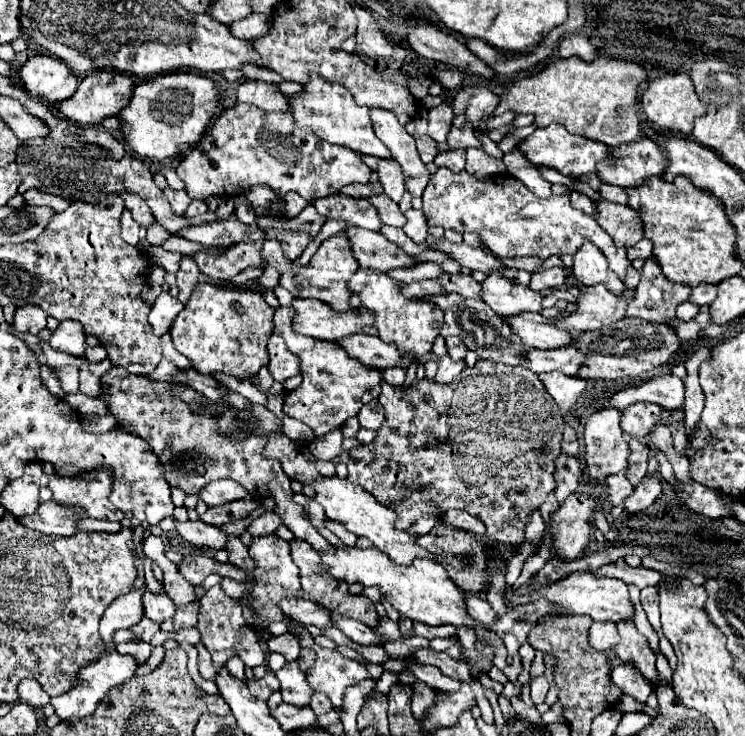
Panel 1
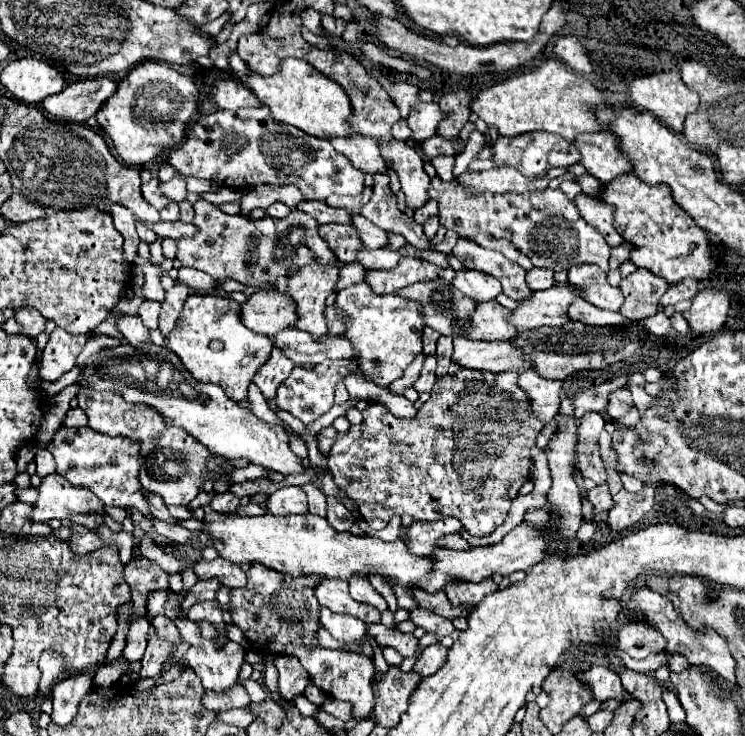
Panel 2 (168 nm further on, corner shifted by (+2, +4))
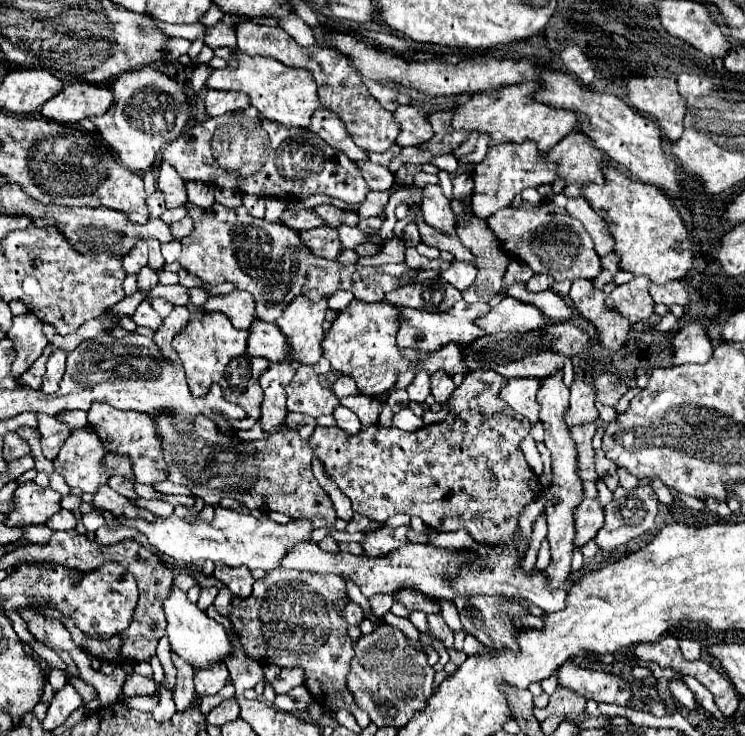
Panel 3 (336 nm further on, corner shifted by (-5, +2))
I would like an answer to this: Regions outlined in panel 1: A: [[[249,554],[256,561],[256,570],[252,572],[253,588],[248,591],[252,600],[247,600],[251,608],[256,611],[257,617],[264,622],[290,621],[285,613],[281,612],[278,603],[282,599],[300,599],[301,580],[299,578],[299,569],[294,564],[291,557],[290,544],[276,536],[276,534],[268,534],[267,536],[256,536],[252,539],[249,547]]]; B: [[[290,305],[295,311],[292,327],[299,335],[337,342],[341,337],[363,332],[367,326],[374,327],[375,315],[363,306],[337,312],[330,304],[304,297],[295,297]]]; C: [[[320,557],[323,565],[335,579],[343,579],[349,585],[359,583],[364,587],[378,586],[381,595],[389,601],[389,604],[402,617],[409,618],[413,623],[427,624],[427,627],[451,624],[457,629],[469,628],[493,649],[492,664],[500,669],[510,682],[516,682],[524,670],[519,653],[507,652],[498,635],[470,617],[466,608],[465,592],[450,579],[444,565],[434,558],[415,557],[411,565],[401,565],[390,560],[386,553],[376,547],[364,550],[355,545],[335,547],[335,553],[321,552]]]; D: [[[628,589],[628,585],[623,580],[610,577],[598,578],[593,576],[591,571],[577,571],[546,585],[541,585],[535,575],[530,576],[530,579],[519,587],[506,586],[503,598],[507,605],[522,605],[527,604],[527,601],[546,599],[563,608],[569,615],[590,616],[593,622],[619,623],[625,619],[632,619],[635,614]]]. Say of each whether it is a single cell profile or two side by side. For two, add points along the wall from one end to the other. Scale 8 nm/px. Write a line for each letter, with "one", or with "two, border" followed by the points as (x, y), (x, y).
A: one
B: one
C: one
D: one

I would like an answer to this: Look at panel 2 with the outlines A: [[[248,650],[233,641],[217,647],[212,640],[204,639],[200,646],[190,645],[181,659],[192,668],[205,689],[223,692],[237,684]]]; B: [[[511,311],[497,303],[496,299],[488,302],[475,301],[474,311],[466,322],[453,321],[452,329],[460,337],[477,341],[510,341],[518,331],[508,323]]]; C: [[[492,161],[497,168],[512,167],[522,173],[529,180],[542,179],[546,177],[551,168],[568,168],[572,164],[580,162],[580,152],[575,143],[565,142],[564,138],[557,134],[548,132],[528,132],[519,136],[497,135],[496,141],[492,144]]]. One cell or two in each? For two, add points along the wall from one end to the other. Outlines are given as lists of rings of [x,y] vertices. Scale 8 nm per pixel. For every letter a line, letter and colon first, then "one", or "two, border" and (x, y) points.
A: one
B: one
C: one

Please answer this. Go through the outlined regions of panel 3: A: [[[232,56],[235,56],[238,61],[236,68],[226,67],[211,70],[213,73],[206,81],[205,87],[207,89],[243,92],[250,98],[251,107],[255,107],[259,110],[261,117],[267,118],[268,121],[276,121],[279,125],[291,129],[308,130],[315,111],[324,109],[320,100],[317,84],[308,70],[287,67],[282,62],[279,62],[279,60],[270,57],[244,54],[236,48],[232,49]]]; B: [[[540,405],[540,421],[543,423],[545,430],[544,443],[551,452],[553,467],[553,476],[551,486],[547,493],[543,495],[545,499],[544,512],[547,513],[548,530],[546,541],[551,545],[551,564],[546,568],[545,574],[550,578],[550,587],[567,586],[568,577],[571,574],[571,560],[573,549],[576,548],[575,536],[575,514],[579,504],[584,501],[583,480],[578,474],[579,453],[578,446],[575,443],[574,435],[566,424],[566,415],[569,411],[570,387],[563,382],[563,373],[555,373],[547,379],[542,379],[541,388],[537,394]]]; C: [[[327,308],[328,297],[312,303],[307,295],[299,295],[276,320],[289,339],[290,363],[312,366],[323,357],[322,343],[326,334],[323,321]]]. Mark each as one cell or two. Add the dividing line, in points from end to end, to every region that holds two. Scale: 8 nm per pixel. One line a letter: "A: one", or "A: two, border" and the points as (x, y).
A: one
B: one
C: one

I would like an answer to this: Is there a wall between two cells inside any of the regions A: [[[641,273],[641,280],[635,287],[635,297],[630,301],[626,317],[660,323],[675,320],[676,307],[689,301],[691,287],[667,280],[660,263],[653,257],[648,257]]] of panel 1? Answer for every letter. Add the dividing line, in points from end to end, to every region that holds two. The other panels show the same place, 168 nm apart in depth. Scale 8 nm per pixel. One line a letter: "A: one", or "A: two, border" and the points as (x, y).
A: one

